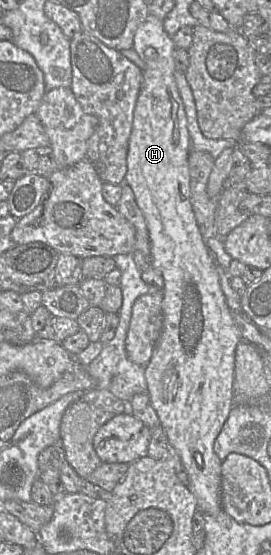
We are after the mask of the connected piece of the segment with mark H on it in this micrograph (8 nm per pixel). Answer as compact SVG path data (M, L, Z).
M148 17L136 30L134 35L134 43L132 49L134 49L139 57L144 61L145 68L142 71L142 85L137 102L134 109L133 125L131 135L128 142L127 152L127 172L125 175L125 183L127 183L132 189L136 203L143 213L146 221L149 241L150 241L150 265L158 270L163 279L163 313L164 323L160 338L154 348L153 354L150 361L145 367L145 379L148 385L148 394L155 409L160 423L165 430L169 442L178 452L182 461L183 468L188 476L188 488L195 495L197 499L197 508L204 515L215 515L222 509L221 505L221 464L222 461L218 458L213 450L215 439L219 435L225 421L227 420L230 410L234 406L234 394L233 394L233 382L234 382L234 371L235 371L235 351L238 343L242 340L242 337L236 328L233 320L233 312L228 307L225 296L222 292L219 274L217 272L216 263L210 254L210 250L203 239L190 201L190 175L189 175L189 155L191 152L191 140L187 128L187 117L184 109L180 93L175 79L175 61L173 52L175 50L175 44L164 30L163 21L157 18Z

